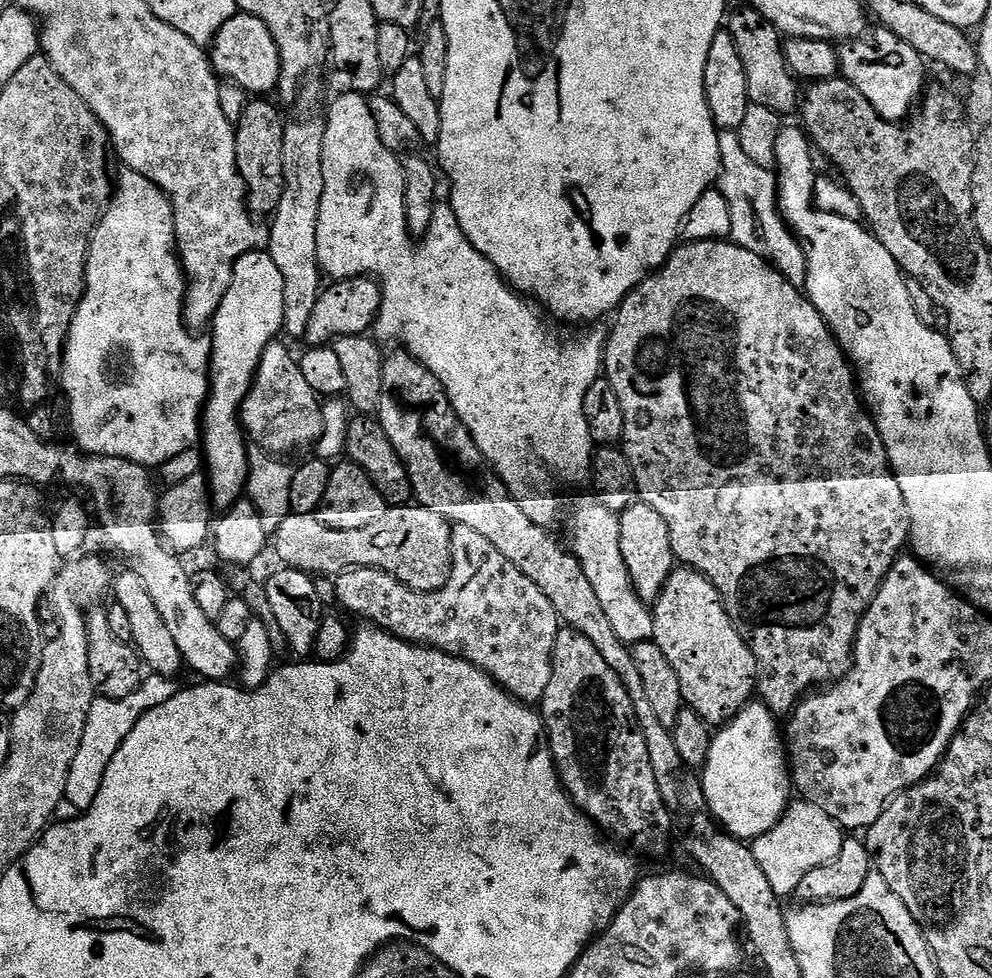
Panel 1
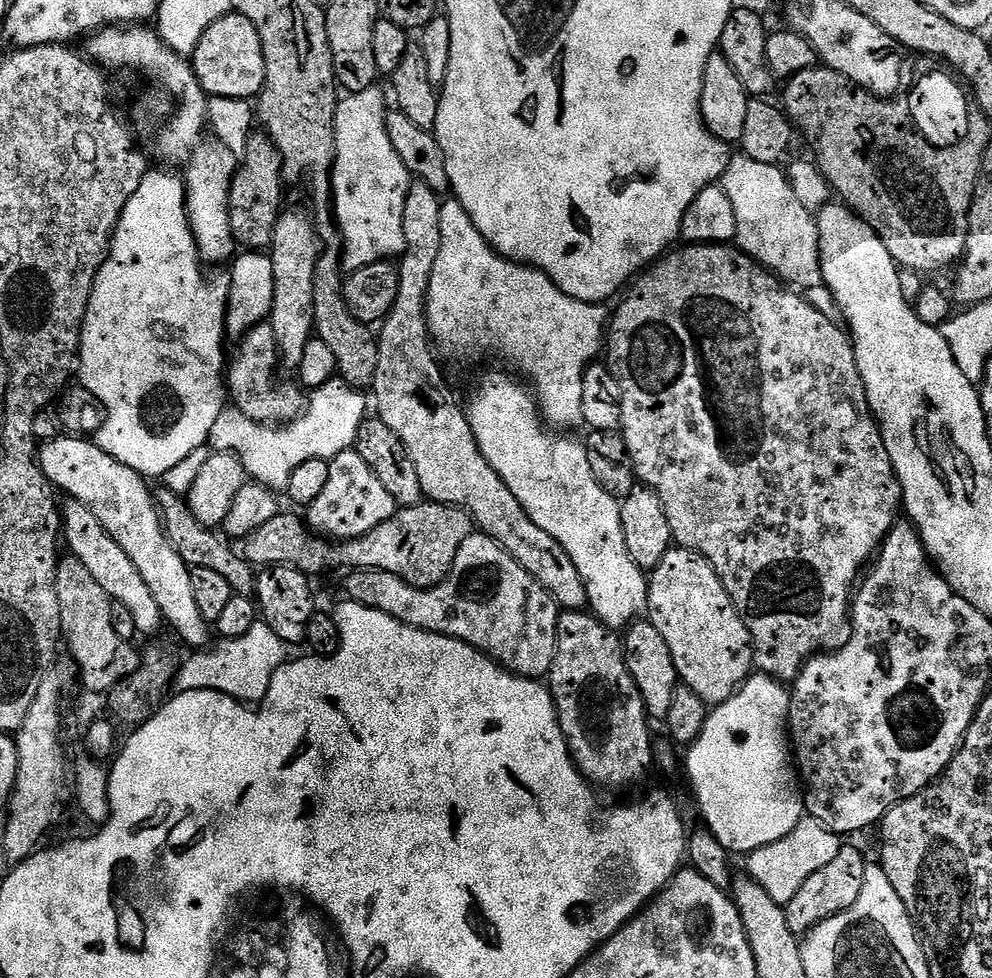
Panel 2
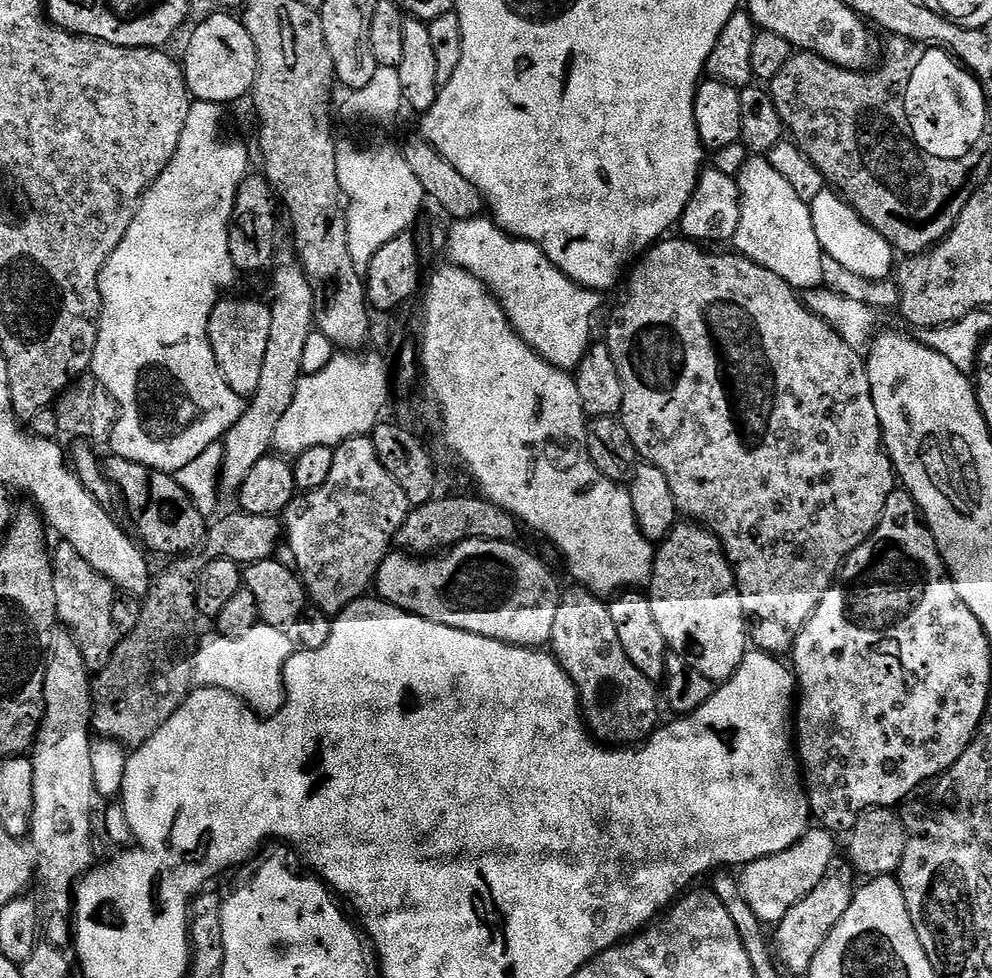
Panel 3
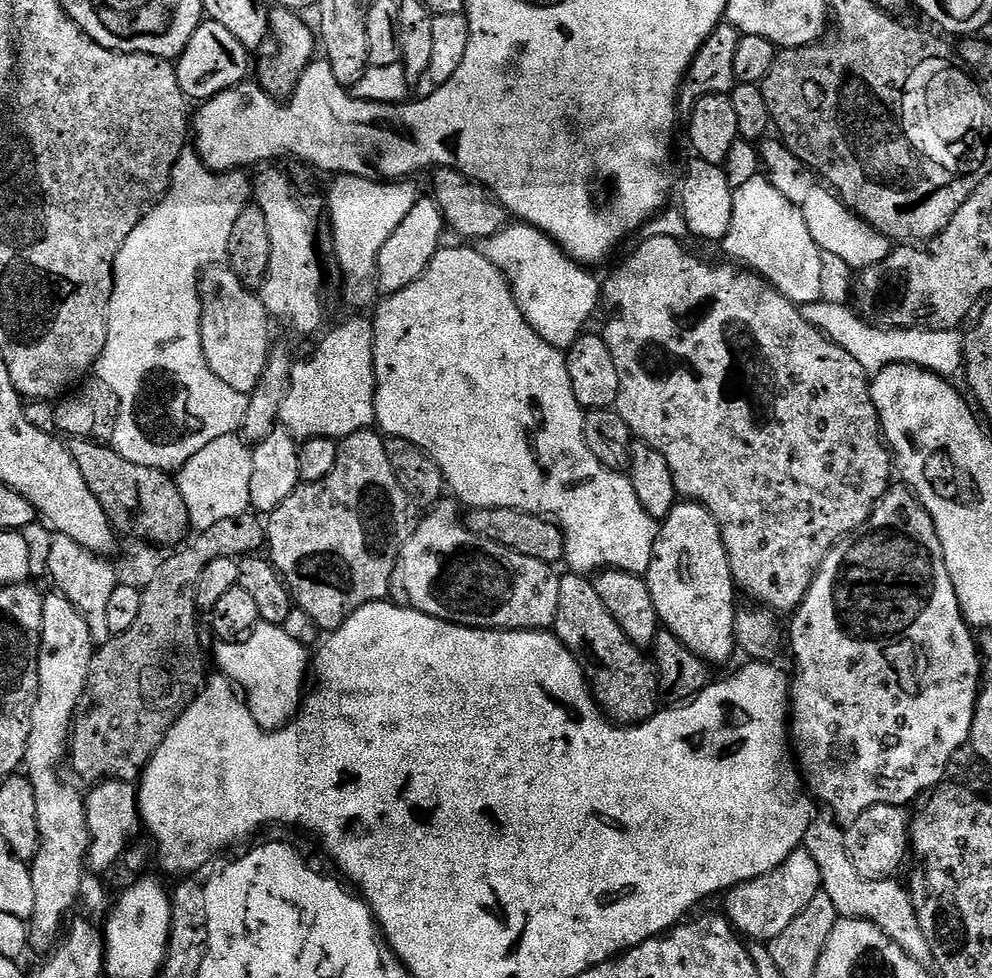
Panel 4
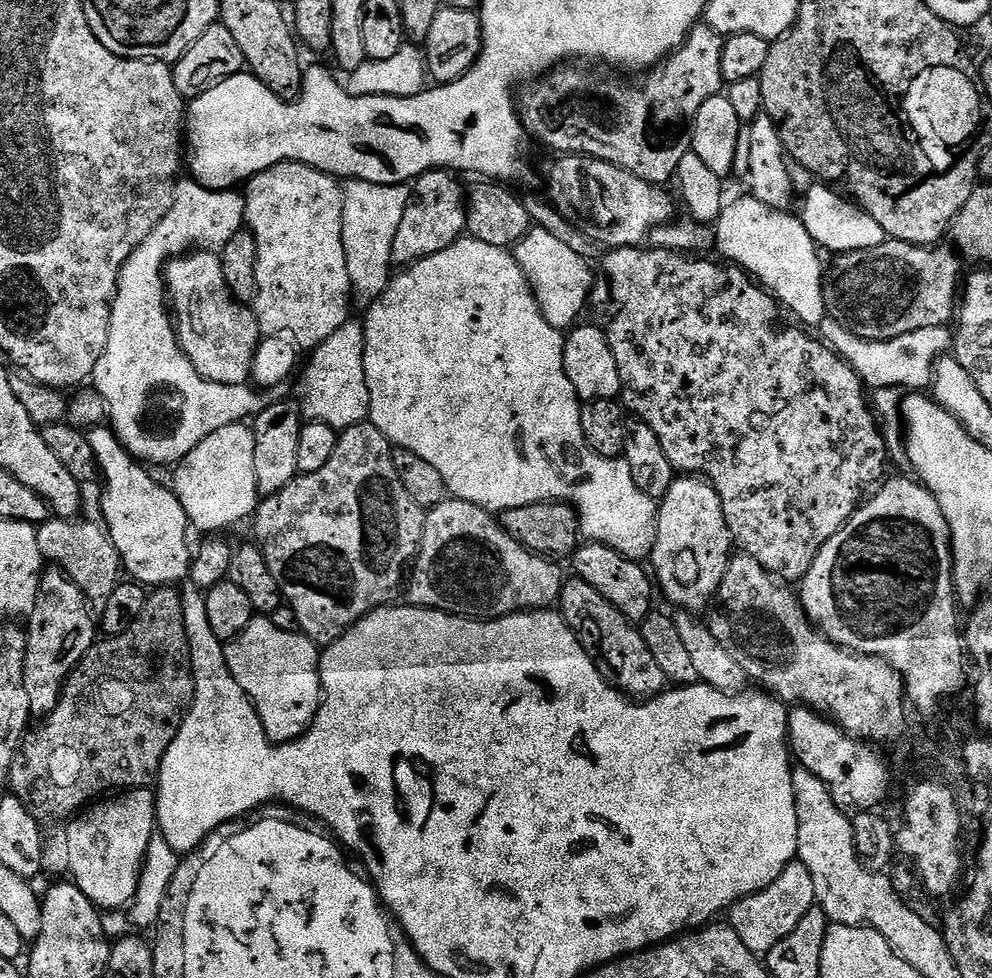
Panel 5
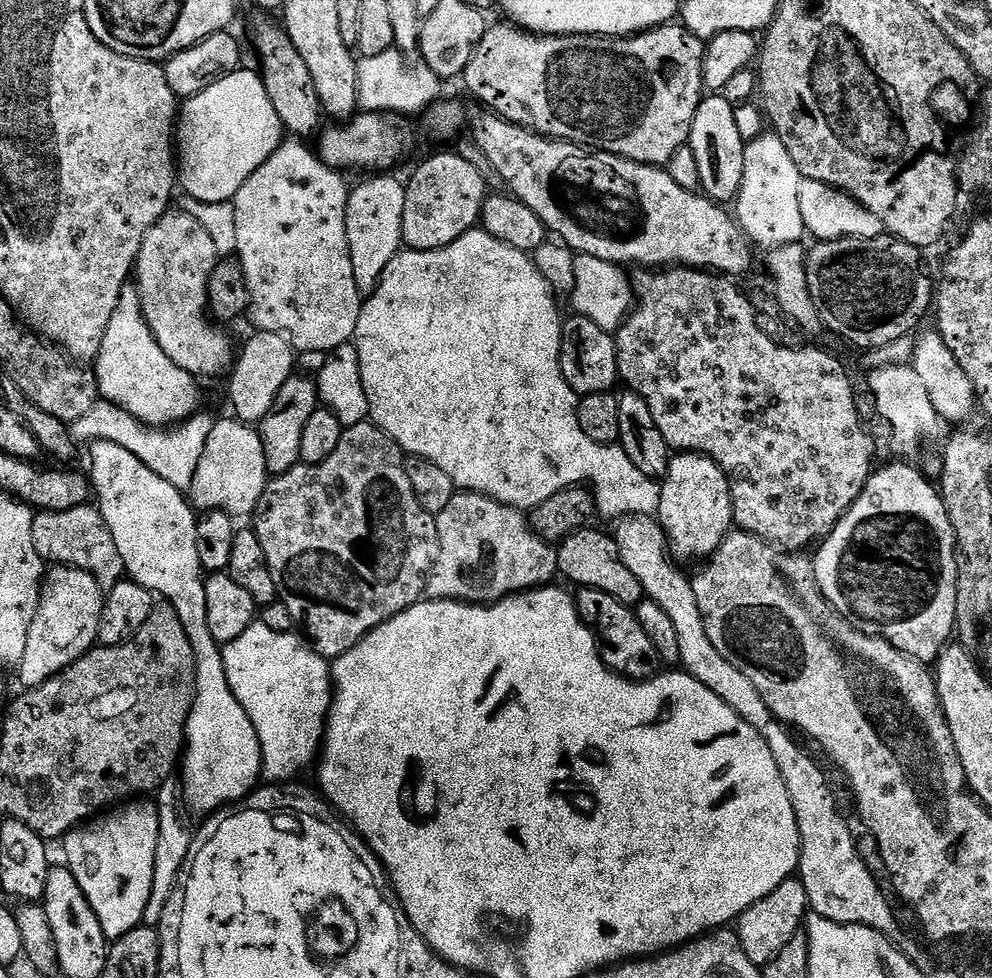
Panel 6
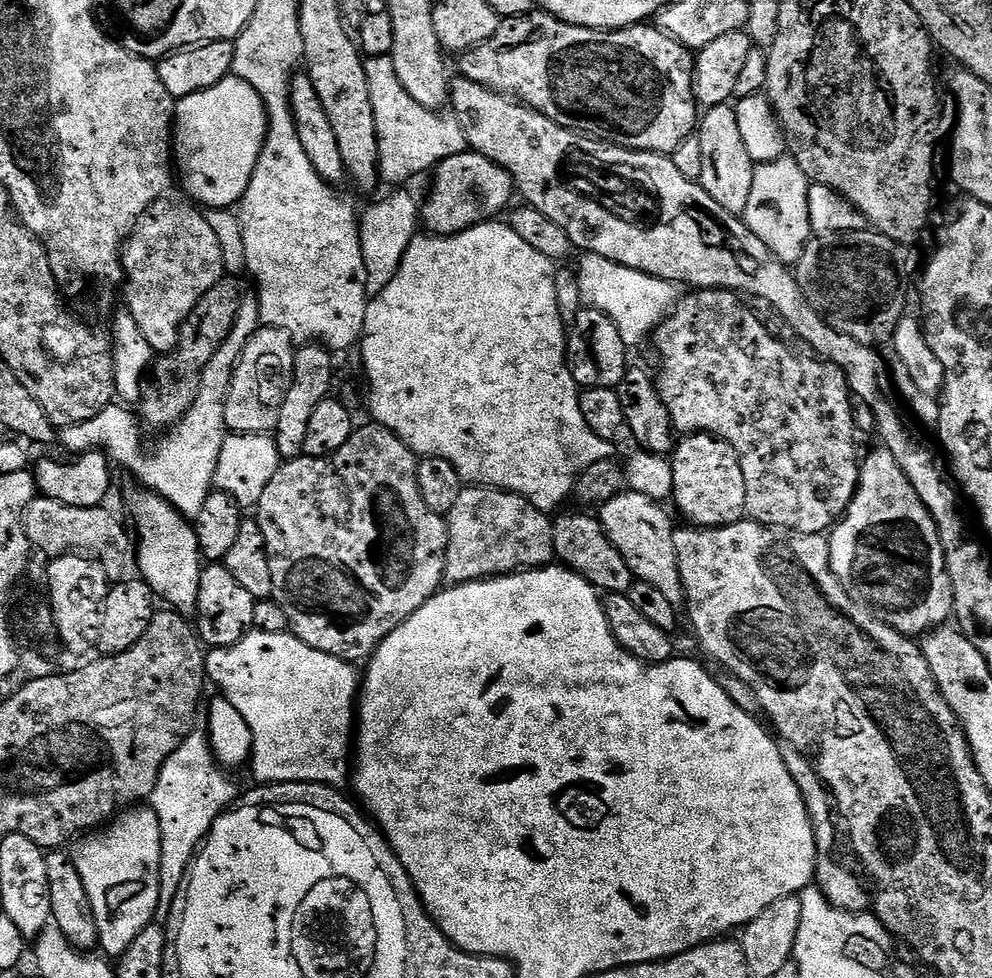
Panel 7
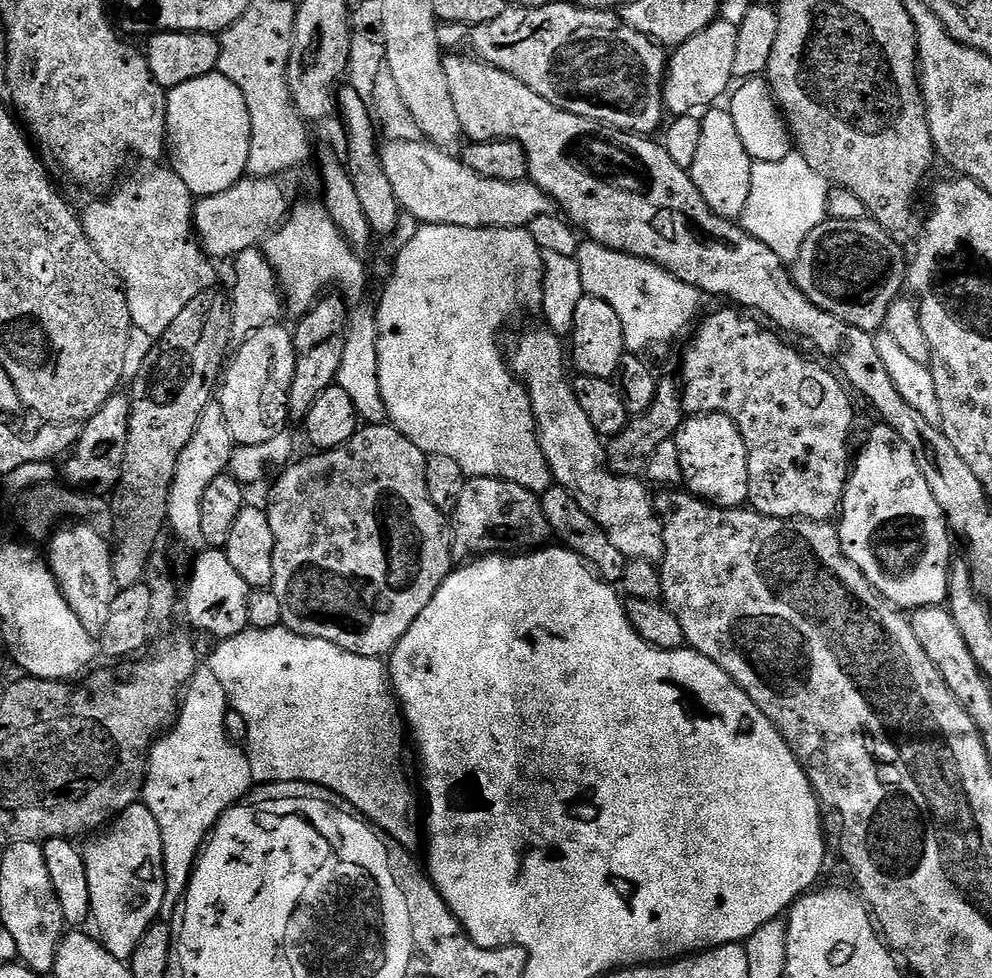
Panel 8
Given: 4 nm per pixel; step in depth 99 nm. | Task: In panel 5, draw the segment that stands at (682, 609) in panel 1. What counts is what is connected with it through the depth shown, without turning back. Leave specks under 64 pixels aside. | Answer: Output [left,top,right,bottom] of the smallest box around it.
[650,474,733,614]

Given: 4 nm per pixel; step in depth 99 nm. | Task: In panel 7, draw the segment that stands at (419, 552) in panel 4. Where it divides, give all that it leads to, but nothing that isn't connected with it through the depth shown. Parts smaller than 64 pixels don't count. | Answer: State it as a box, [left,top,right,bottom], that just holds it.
[443,486,556,586]

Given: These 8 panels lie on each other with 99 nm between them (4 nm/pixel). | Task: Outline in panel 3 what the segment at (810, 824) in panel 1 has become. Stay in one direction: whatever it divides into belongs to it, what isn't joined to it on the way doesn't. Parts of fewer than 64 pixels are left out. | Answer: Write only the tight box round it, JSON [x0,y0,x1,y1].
[739,826,836,926]

